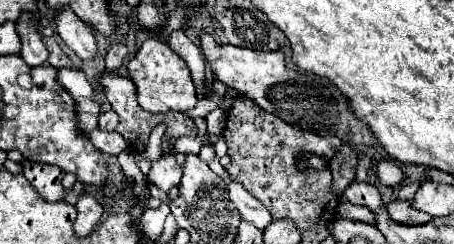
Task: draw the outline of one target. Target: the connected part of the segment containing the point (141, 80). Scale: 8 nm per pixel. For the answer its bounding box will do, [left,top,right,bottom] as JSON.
[126,39,196,113]

